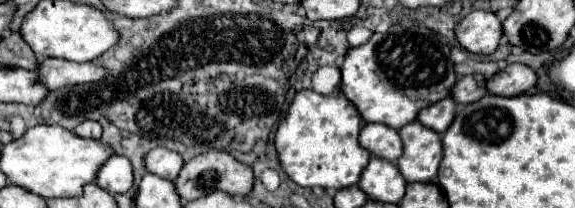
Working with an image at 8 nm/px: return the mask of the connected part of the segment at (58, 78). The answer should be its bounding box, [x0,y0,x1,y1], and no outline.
[39,58,107,90]

